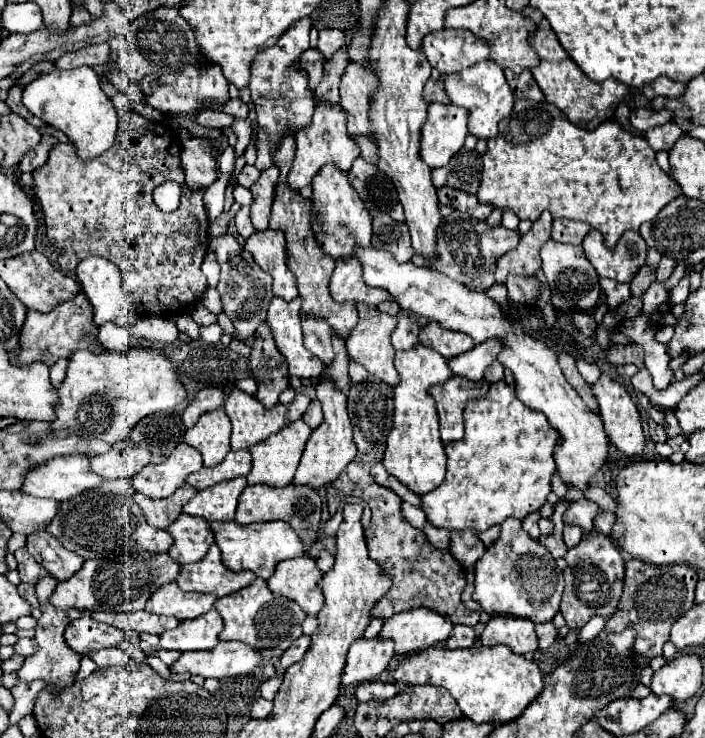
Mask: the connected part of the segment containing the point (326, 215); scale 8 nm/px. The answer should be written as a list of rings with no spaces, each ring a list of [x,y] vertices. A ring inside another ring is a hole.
[[[324,165],[320,173],[316,173],[312,181],[312,199],[316,205],[316,221],[314,229],[318,235],[318,241],[324,249],[324,253],[332,257],[342,257],[342,255],[352,255],[352,237],[360,241],[360,245],[370,245],[372,237],[372,217],[368,215],[362,199],[354,191],[354,187],[348,181],[348,175],[338,169],[336,165]],[[340,225],[348,225],[348,229],[340,229]]]

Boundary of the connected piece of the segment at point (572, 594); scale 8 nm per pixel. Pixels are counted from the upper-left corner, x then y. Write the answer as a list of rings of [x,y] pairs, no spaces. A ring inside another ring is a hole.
[[[584,533],[582,543],[576,545],[574,549],[568,549],[566,561],[568,561],[564,569],[566,589],[560,609],[560,613],[566,619],[566,625],[570,629],[582,629],[594,615],[610,619],[618,609],[618,601],[622,597],[624,587],[624,559],[618,547],[606,535]]]

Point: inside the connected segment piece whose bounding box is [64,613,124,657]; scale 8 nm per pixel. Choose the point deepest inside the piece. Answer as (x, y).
(84, 636)

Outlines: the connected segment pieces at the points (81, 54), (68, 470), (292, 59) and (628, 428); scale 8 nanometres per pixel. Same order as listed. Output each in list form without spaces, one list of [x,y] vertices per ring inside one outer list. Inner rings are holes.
[[[98,43],[98,45],[88,45],[84,49],[66,53],[64,57],[60,57],[56,61],[58,69],[74,69],[74,67],[94,67],[94,65],[102,65],[108,63],[110,59],[110,45],[108,43]]]
[[[64,455],[28,471],[24,475],[22,491],[32,497],[66,501],[84,489],[100,485],[100,481],[102,479],[90,469],[90,459],[86,455]]]
[[[304,17],[280,37],[276,45],[270,49],[264,49],[260,57],[254,59],[252,63],[252,75],[250,75],[250,91],[252,91],[252,101],[256,105],[256,115],[258,115],[258,141],[256,141],[256,167],[260,171],[268,169],[272,161],[272,149],[280,143],[280,137],[284,135],[284,129],[288,125],[300,127],[308,125],[312,121],[314,114],[315,98],[313,93],[308,93],[308,78],[306,73],[300,71],[297,67],[297,59],[300,53],[304,53],[310,48],[310,29],[312,21],[310,17]]]
[[[604,373],[592,385],[592,391],[600,403],[600,417],[604,421],[608,439],[620,451],[628,455],[640,455],[646,439],[640,423],[640,413],[628,391]]]

